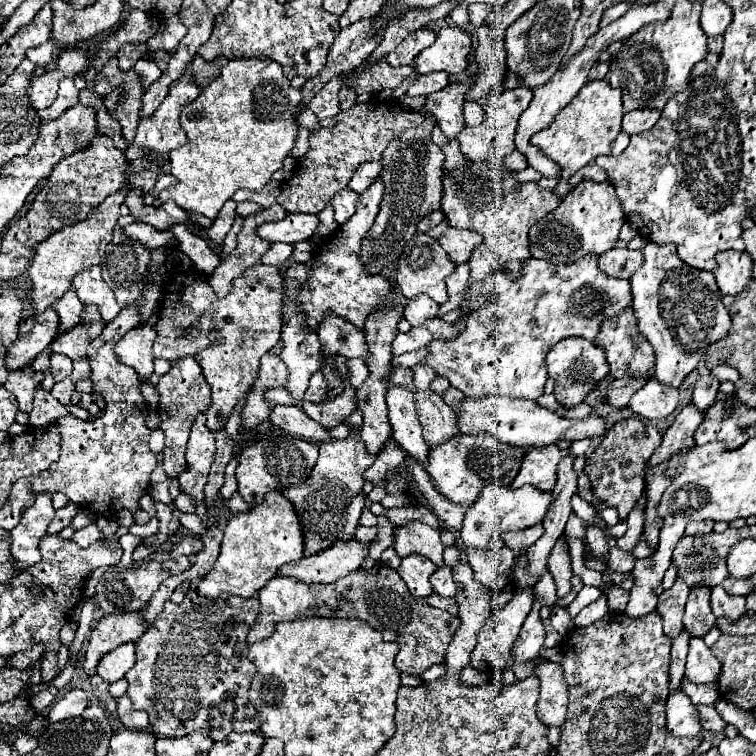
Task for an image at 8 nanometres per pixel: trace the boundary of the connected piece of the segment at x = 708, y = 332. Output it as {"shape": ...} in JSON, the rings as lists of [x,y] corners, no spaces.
{"shape":[[[647,242],[643,248],[645,254],[645,264],[631,276],[631,294],[633,294],[633,310],[639,322],[639,332],[649,340],[649,344],[655,350],[655,378],[671,388],[679,388],[681,382],[687,378],[689,372],[697,368],[697,362],[709,348],[709,344],[725,338],[731,328],[731,316],[729,310],[721,302],[721,292],[717,288],[713,272],[703,272],[697,268],[689,268],[683,260],[677,256],[676,246],[674,244],[653,244]]]}

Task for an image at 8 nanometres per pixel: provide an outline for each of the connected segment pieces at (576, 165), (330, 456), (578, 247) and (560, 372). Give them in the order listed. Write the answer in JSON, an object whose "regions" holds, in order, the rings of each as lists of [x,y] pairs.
{"regions":[[[[607,80],[587,82],[581,92],[555,116],[553,124],[531,138],[531,144],[537,144],[541,152],[545,152],[545,156],[549,156],[561,168],[561,174],[567,180],[593,158],[601,154],[611,156],[611,144],[621,132],[621,120],[621,90],[611,88]]],[[[353,430],[345,440],[329,440],[319,446],[319,460],[301,488],[289,488],[283,494],[289,496],[297,514],[301,516],[305,532],[305,556],[331,548],[339,540],[351,540],[359,526],[361,510],[365,506],[363,472],[373,464],[375,456],[369,456],[361,432]]],[[[583,180],[577,184],[549,216],[539,220],[529,230],[533,258],[549,260],[551,264],[571,264],[585,254],[603,254],[619,240],[619,230],[625,224],[625,214],[609,182]]],[[[565,338],[551,348],[547,354],[547,372],[555,380],[555,396],[563,406],[575,406],[609,374],[603,348],[595,346],[585,338]]]]}

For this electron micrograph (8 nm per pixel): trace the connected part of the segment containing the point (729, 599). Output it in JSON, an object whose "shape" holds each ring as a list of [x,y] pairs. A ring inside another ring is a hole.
{"shape":[[[721,586],[711,590],[711,610],[717,618],[727,616],[737,620],[745,614],[745,598],[743,596],[731,596]]]}

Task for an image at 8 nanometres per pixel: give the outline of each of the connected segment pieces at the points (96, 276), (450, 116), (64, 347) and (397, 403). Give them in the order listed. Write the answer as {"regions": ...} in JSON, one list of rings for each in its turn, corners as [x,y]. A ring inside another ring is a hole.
{"regions":[[[[85,268],[85,272],[79,272],[73,278],[73,288],[83,304],[95,304],[103,312],[103,316],[111,316],[111,320],[119,314],[121,306],[117,304],[113,290],[103,282],[101,268]]],[[[465,78],[461,82],[451,82],[447,88],[433,92],[425,106],[419,110],[421,114],[431,114],[437,120],[437,126],[447,138],[455,138],[463,128],[463,104],[465,92],[469,92],[473,78]]],[[[83,308],[79,324],[53,340],[51,350],[61,352],[73,360],[73,382],[87,380],[91,376],[85,348],[101,334],[105,324],[107,322],[101,318],[101,312],[97,312],[97,308]]],[[[389,380],[389,390],[387,390],[387,406],[389,406],[389,420],[393,426],[393,438],[397,444],[401,444],[401,448],[405,448],[405,452],[415,458],[417,462],[421,462],[421,466],[425,468],[425,464],[429,462],[429,452],[431,448],[425,446],[423,434],[421,434],[421,424],[415,412],[415,400],[413,400],[413,392],[401,386],[393,386]]]]}

